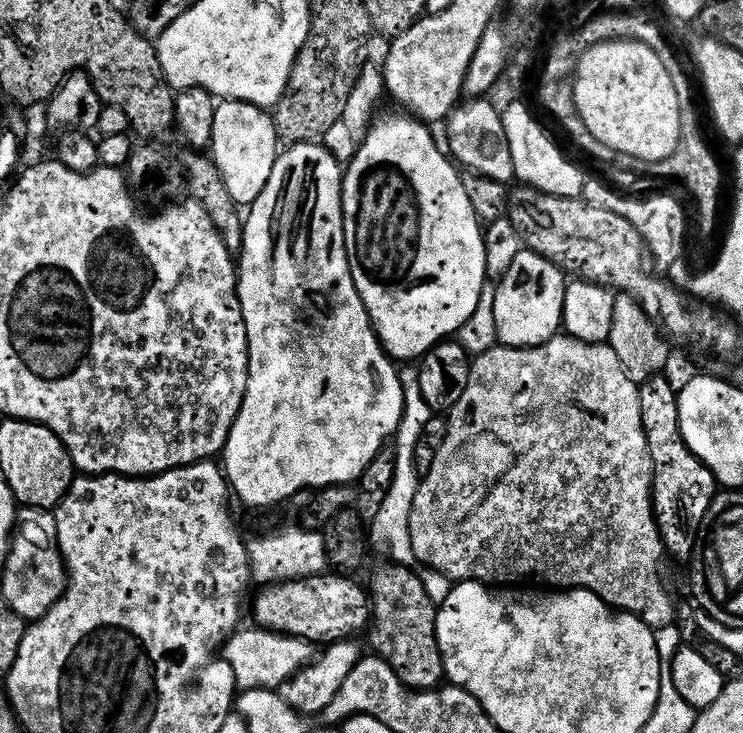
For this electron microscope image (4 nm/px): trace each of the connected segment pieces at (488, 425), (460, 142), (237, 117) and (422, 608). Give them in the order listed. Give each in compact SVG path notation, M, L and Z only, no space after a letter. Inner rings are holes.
M557 334L537 348L492 347L472 360L470 382L466 382L466 391L446 419L445 440L437 447L428 476L421 479L418 494L414 494L414 510L410 510L410 542L421 565L441 572L453 582L478 580L489 586L520 586L528 579L548 590L585 588L598 594L611 608L638 617L653 630L673 627L676 604L664 585L666 553L652 499L652 451L648 449L642 426L640 389L627 376L608 342L587 344L569 334Z
M472 98L461 103L453 111L446 121L448 127L446 148L451 159L461 169L508 186L516 180L514 154L510 154L510 142L506 138L506 126L501 109L499 107L496 109L490 101L488 98Z
M226 100L217 103L210 155L216 161L218 170L222 170L222 178L226 182L226 190L230 190L230 198L234 198L238 206L253 203L252 213L247 213L244 221L244 247L238 253L236 286L248 335L248 385L246 398L242 402L242 410L230 430L230 438L222 453L222 471L228 478L231 491L235 495L237 492L241 502L249 504L252 508L272 508L275 504L280 504L283 500L306 491L307 488L319 490L331 488L334 484L352 484L359 481L366 466L370 466L370 462L374 462L376 455L395 437L404 413L404 391L397 365L385 352L380 337L376 335L372 320L368 317L366 306L350 274L348 247L344 233L344 207L342 206L345 169L336 161L336 156L330 149L323 148L323 143L291 145L284 150L288 152L282 153L277 160L276 144L278 145L276 121L265 109L247 104L245 100Z
M385 562L372 576L370 587L371 651L398 674L408 688L435 690L445 683L444 659L436 637L438 605L427 593L421 577L401 564Z

